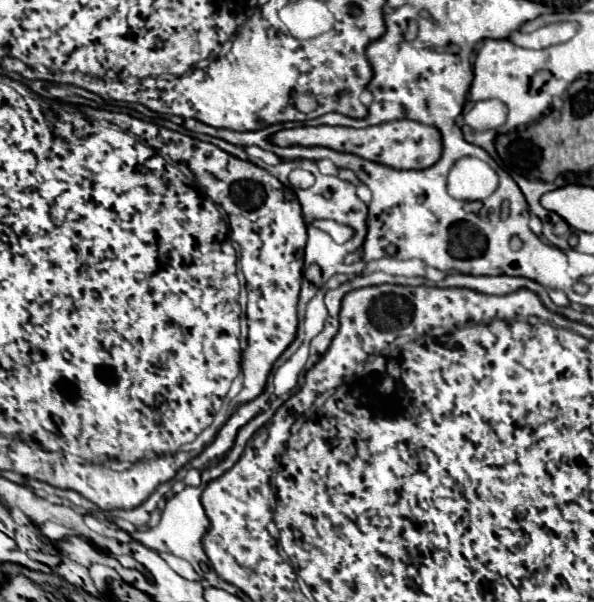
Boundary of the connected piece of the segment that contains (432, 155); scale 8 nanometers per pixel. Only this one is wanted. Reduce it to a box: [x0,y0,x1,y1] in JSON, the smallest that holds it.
[272,120,442,170]

